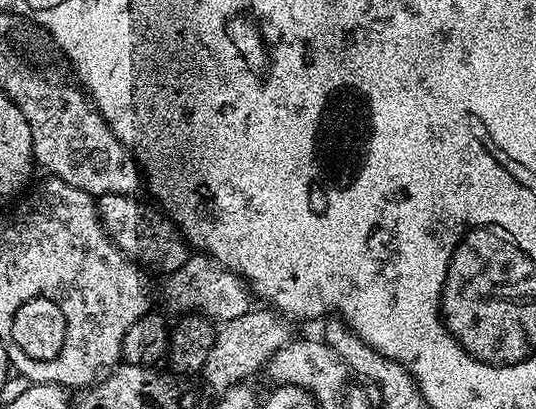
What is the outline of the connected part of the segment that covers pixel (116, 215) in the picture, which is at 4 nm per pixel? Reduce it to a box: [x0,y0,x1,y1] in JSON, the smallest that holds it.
[97,193,189,273]

